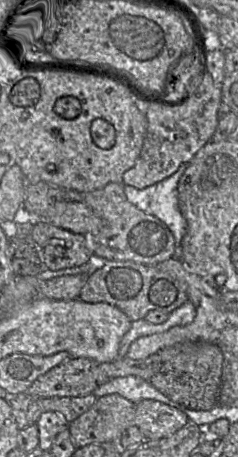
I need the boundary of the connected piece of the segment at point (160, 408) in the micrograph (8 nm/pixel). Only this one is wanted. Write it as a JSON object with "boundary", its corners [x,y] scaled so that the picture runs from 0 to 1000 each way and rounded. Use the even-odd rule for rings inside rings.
{"boundary":[[[597,875],[567,886],[563,930],[605,963],[706,956],[794,923],[777,904],[655,875]]]}

